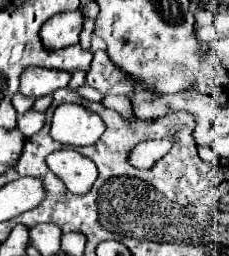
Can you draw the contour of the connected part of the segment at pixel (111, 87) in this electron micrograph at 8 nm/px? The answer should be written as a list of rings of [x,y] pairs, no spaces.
[[[93,52],[93,62],[87,72],[87,84],[103,94],[133,94],[133,84],[119,76],[119,72],[109,64],[105,52]]]

